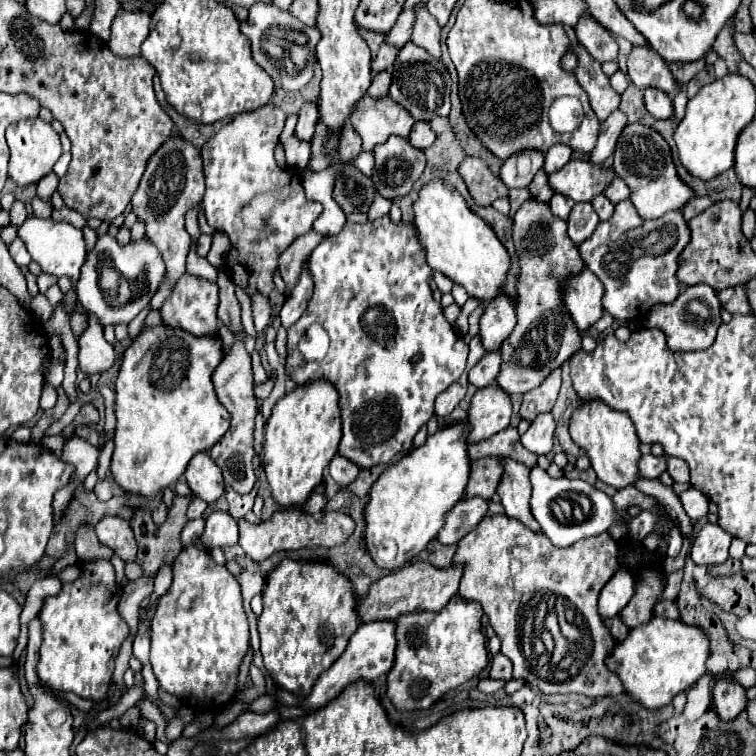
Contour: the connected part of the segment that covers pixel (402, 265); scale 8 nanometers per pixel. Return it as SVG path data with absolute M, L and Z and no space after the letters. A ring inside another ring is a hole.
M389 214L363 224L345 222L339 234L325 236L309 254L307 270L315 288L303 316L287 330L287 376L297 386L305 386L319 378L331 382L339 392L343 422L339 454L355 462L359 468L387 464L397 454L407 452L413 446L415 434L433 416L433 402L437 394L447 390L465 370L469 348L445 320L441 304L433 300L429 286L433 270L425 260L425 248L411 224L393 222ZM369 308L377 308L377 314L365 314ZM313 322L323 324L331 338L331 346L323 360L305 362L299 354L297 342ZM417 354L421 354L421 360L415 362L413 358Z

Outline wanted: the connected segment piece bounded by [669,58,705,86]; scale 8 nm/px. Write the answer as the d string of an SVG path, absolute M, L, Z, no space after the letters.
M705 58L691 64L669 64L669 70L673 72L673 78L679 86L687 86L687 82L703 68L705 68Z

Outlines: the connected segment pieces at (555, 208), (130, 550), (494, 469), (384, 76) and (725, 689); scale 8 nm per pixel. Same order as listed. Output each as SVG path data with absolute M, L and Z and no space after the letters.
M553 194L549 206L551 206L551 212L553 212L555 216L567 220L567 216L569 216L569 212L571 212L571 208L573 208L573 200L567 198L567 196L563 196L563 194Z
M103 518L95 526L95 534L97 534L101 544L109 546L125 562L135 560L137 542L135 542L133 530L131 530L127 520L123 520L123 518Z
M499 458L473 460L469 482L465 488L465 498L481 496L483 500L489 500L493 496L493 490L497 488L501 474L503 474L503 466Z
M384 70L383 72L379 72L377 76L373 76L373 80L371 80L371 86L369 86L367 94L369 94L369 96L373 96L373 98L387 96L387 90L389 90L392 80L393 75L390 71Z
M715 678L713 684L713 708L723 722L733 722L747 706L745 688L725 678Z

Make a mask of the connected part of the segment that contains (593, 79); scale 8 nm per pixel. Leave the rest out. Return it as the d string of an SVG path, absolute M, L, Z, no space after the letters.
M569 44L567 52L577 56L577 68L573 70L573 74L575 74L577 82L581 84L581 88L589 94L595 116L603 122L613 110L619 108L621 96L611 88L609 76L603 72L601 64L597 60L593 60L593 56L581 44L577 44L577 46Z

